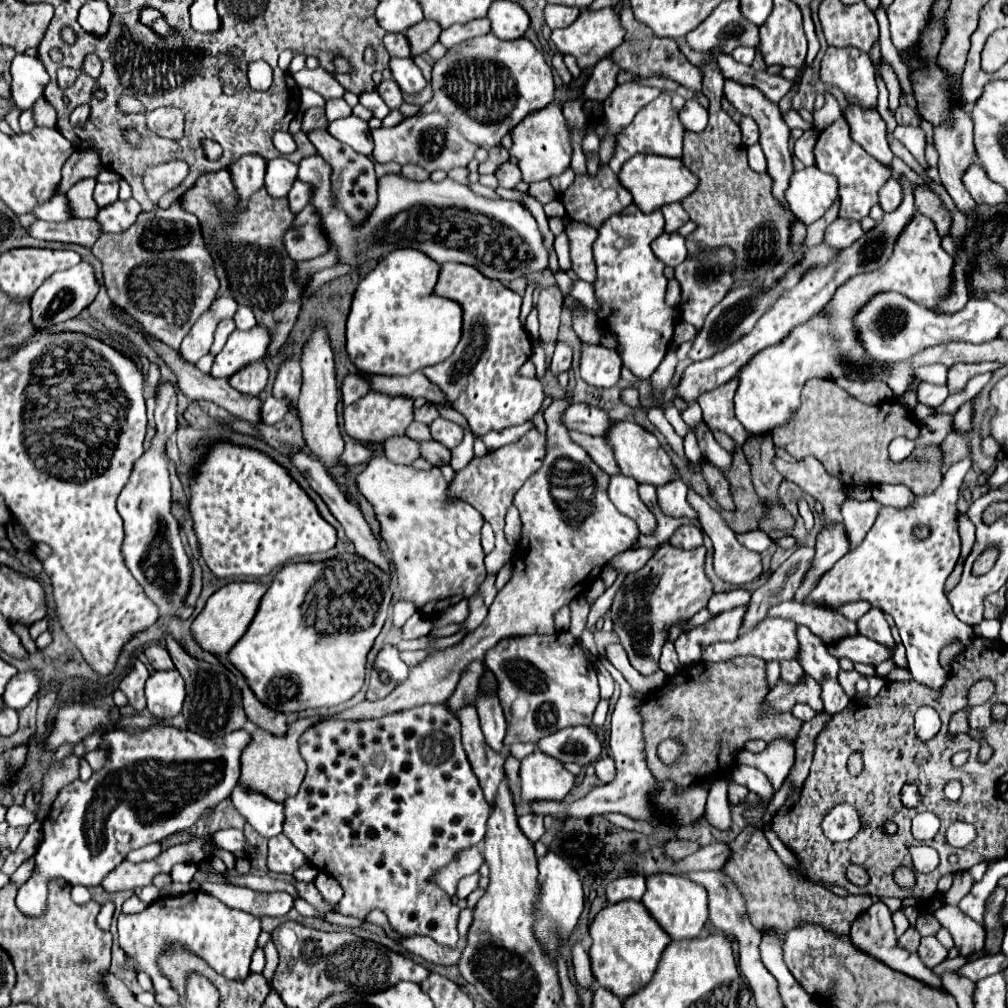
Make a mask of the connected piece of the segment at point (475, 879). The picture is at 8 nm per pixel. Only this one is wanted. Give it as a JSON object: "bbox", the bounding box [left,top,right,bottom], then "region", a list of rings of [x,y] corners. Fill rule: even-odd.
{"bbox":[457,874,479,898],"region":[[[471,874],[471,876],[465,876],[463,880],[461,880],[461,884],[459,884],[459,888],[457,888],[457,898],[467,898],[473,890],[477,890],[477,886],[479,886],[479,874]]]}

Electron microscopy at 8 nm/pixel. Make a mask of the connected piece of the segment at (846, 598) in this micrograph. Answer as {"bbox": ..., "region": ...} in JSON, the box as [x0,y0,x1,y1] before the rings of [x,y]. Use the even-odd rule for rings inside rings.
{"bbox":[805,456,975,692],"region":[[[971,456],[961,460],[959,464],[951,466],[947,470],[941,486],[929,496],[919,496],[917,502],[913,506],[909,506],[905,512],[891,508],[891,506],[883,506],[875,524],[871,526],[867,536],[861,540],[861,544],[857,544],[851,552],[847,552],[821,578],[819,586],[805,598],[805,604],[809,604],[809,606],[825,606],[825,608],[833,608],[833,610],[841,608],[845,604],[851,604],[851,602],[865,600],[871,606],[879,606],[885,614],[895,616],[895,624],[899,628],[903,646],[907,648],[907,660],[909,660],[909,670],[911,670],[913,678],[919,684],[925,684],[927,688],[931,688],[935,692],[943,690],[947,676],[949,676],[939,664],[939,652],[953,642],[959,642],[965,648],[969,648],[975,640],[973,626],[963,624],[953,614],[953,608],[943,592],[945,580],[953,572],[957,558],[961,554],[961,538],[959,538],[959,530],[957,530],[957,506],[955,504],[959,498],[959,488],[961,488],[963,476],[967,474],[969,468],[971,468]],[[915,528],[929,528],[929,536],[925,540],[915,540],[915,534],[913,534]]]}

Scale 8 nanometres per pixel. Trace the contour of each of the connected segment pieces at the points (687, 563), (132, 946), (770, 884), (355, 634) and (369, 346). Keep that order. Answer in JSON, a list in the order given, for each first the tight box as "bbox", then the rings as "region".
[{"bbox":[609,544,713,676],"region":[[[661,544],[645,568],[627,576],[609,612],[613,630],[619,634],[631,666],[643,676],[657,672],[661,646],[667,642],[667,630],[705,608],[711,596],[713,584],[705,576],[705,546],[681,550],[671,544]]]},{"bbox":[119,892,261,1006],"region":[[[187,892],[181,896],[163,896],[151,902],[139,914],[119,916],[119,944],[133,956],[141,972],[147,972],[155,986],[155,996],[161,1006],[173,1006],[179,1000],[177,990],[171,986],[167,976],[163,976],[158,958],[171,946],[179,944],[185,950],[203,958],[217,974],[229,980],[245,980],[249,976],[251,956],[257,948],[257,938],[261,932],[261,918],[243,910],[233,910],[221,904],[217,898],[205,892]]]},{"bbox":[725,826,873,940],"region":[[[747,826],[735,842],[731,842],[733,856],[729,858],[729,864],[725,866],[725,872],[733,876],[741,892],[745,892],[749,918],[755,928],[765,930],[773,928],[781,940],[785,936],[785,930],[789,930],[797,920],[805,922],[817,922],[831,932],[849,934],[849,920],[857,916],[857,912],[865,912],[873,900],[869,896],[835,896],[829,892],[823,884],[813,884],[811,880],[801,880],[801,876],[795,876],[793,870],[789,870],[775,850],[769,846],[769,842],[763,838],[763,832],[755,826]]]},{"bbox":[227,552,393,714],"region":[[[341,552],[325,562],[285,564],[265,592],[251,626],[227,658],[245,676],[255,696],[273,710],[287,714],[343,704],[363,686],[367,654],[389,614],[393,598],[391,580],[379,566],[349,552]]]},{"bbox":[347,250,461,374],"region":[[[419,250],[389,252],[357,286],[347,316],[347,354],[365,374],[411,374],[449,358],[461,338],[461,308],[433,296],[439,264]]]}]

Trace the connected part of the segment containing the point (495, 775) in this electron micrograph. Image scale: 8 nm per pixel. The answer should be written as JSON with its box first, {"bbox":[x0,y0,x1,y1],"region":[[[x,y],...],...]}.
{"bbox":[457,708,505,806],"region":[[[465,708],[465,712],[461,712],[461,716],[457,716],[457,718],[461,722],[463,748],[469,758],[469,764],[473,768],[473,774],[477,776],[477,780],[483,788],[487,804],[493,806],[495,798],[497,798],[497,788],[505,776],[505,772],[503,772],[505,758],[501,754],[493,752],[485,744],[475,708]]]}

